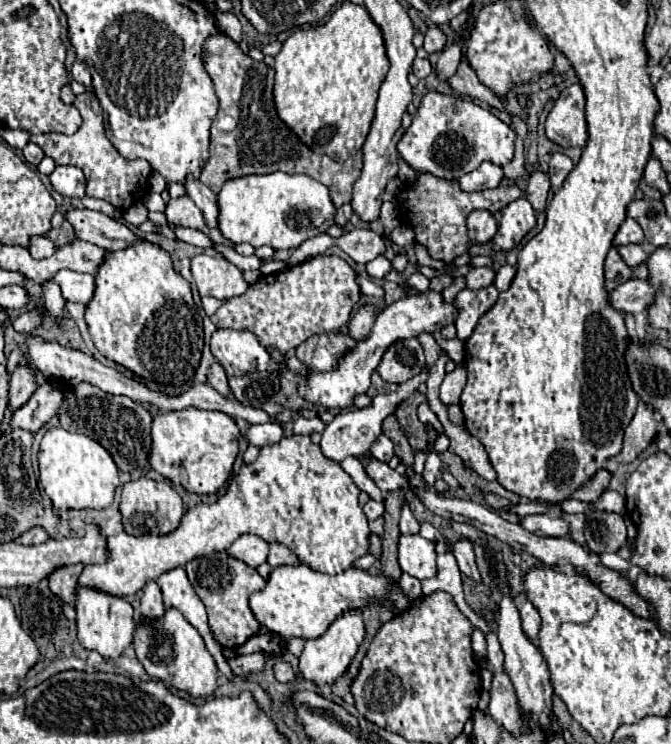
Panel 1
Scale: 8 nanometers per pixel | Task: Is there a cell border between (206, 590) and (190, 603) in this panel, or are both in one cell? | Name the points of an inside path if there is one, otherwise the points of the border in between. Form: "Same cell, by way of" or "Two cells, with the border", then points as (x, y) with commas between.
Two cells, with the border (184, 567), (189, 583), (191, 583), (197, 597), (201, 599), (205, 606), (209, 629), (211, 629), (215, 641), (223, 649)

